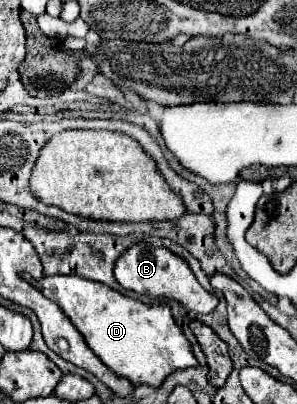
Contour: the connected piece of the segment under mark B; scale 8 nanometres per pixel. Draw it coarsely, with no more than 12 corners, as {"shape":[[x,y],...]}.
{"shape":[[135,243],[115,279],[141,295],[171,297],[195,313],[219,303],[165,247]]}

